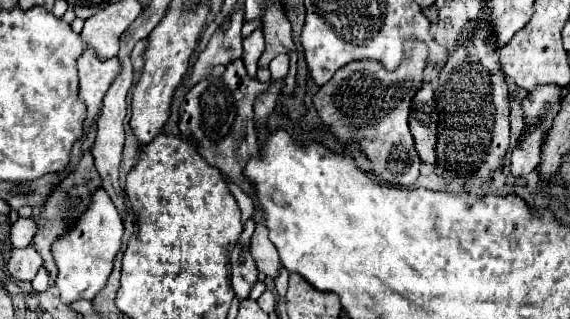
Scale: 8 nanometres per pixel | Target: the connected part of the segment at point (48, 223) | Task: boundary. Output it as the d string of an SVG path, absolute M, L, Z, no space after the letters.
M83 152L83 158L81 162L77 164L77 168L67 174L65 178L61 178L61 182L53 188L53 194L49 194L49 198L45 200L43 206L37 208L35 212L35 222L37 222L37 232L33 236L33 246L35 250L43 256L43 266L45 270L49 272L49 278L51 278L51 284L55 282L55 276L57 276L57 266L53 262L53 254L51 254L51 244L61 238L63 234L67 234L75 222L85 214L85 210L91 206L91 194L101 186L101 180L99 180L99 174L93 166L93 156L91 152Z

